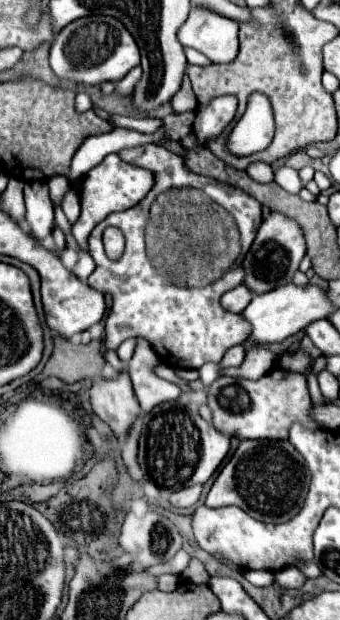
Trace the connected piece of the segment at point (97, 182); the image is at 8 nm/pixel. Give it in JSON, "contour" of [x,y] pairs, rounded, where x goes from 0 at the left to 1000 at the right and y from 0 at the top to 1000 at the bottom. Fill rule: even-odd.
{"contour":[[[341,247],[312,250],[306,260],[294,266],[282,266],[265,279],[253,279],[253,285],[241,292],[241,324],[235,324],[241,344],[235,344],[229,356],[212,363],[212,379],[224,382],[229,395],[241,402],[253,402],[253,385],[259,385],[265,373],[300,353],[312,353],[335,340],[371,340],[371,337],[394,334],[406,324],[418,324],[429,318],[429,311],[447,302],[453,302],[453,282],[441,276],[353,260],[353,253]]]}

